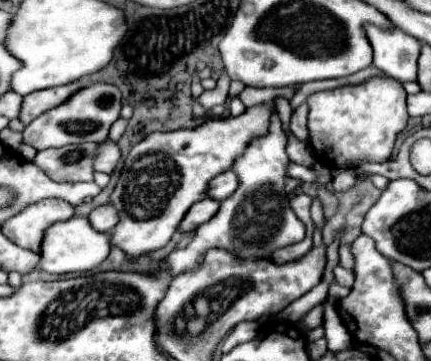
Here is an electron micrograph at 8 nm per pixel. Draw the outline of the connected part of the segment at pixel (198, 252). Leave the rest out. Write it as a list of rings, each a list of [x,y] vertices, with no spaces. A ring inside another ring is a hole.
[[[271,111],[267,133],[255,137],[247,145],[245,153],[237,157],[231,165],[231,171],[239,177],[239,187],[235,189],[235,193],[225,201],[221,201],[219,211],[207,223],[203,223],[203,227],[197,227],[193,241],[185,249],[169,253],[165,263],[171,275],[175,277],[185,269],[197,267],[205,251],[211,247],[223,247],[247,259],[247,257],[269,257],[271,251],[301,241],[305,235],[305,225],[289,209],[289,203],[283,201],[287,199],[287,195],[283,193],[287,163],[289,157],[285,153],[285,131],[281,127],[279,113]]]

